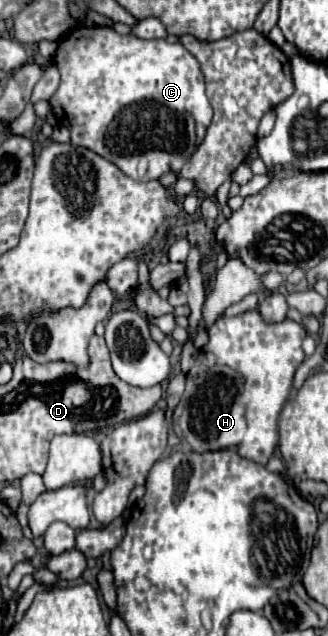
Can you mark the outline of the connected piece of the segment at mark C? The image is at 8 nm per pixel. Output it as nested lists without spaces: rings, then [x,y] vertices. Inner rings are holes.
[[[80,24],[60,42],[54,64],[62,76],[60,88],[50,98],[56,124],[70,130],[76,146],[100,154],[134,180],[158,180],[166,172],[178,172],[198,148],[198,138],[212,120],[200,64],[180,42],[140,40],[120,36],[112,28],[86,28]]]

